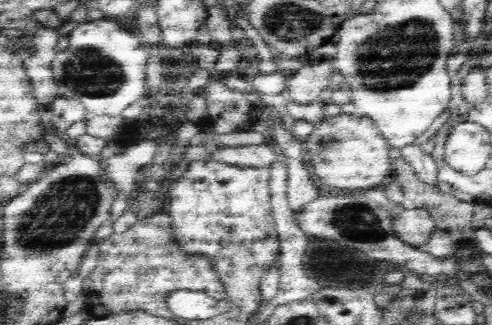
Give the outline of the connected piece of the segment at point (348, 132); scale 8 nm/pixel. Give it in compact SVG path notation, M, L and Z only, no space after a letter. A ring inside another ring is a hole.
M354 114L327 118L321 126L303 140L304 161L311 166L311 173L322 190L341 189L345 193L362 188L380 187L391 175L391 145L382 137L377 125L366 116Z

